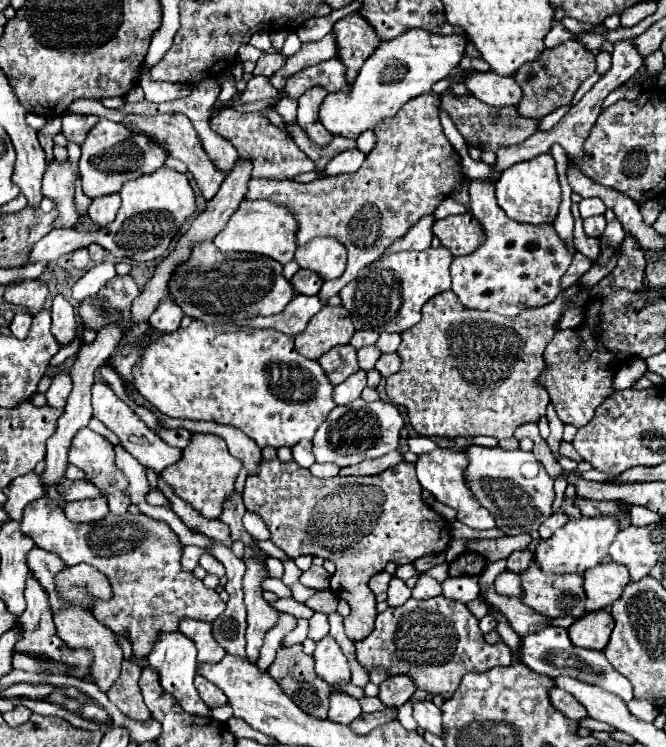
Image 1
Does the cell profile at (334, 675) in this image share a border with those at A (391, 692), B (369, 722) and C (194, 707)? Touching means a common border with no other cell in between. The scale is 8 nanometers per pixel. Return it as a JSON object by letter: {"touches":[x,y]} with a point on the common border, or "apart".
{"A":"apart","B":"apart","C":"apart"}

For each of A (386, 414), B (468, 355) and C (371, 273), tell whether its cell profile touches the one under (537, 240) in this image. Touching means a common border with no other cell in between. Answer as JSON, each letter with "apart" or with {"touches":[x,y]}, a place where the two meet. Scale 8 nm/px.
{"A":"apart","B":{"touches":[499,313]},"C":{"touches":[450,272]}}

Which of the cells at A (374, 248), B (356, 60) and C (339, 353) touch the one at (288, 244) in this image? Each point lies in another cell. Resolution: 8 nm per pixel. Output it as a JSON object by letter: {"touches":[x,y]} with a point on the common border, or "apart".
{"A":{"touches":[285,207]},"B":"apart","C":"apart"}

